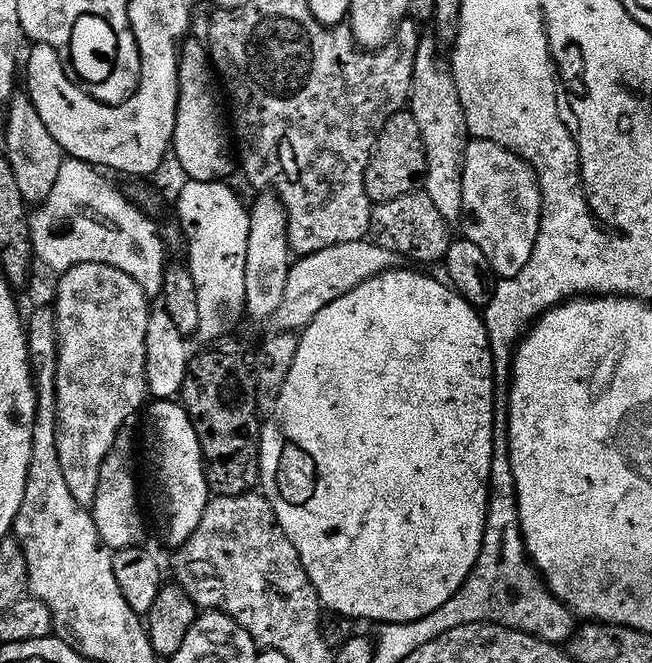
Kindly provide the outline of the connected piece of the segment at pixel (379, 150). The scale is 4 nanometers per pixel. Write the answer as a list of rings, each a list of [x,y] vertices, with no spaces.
[[[411,111],[396,112],[385,119],[376,137],[376,147],[364,171],[364,185],[373,205],[385,204],[394,198],[402,198],[406,194],[417,191],[418,181],[424,174],[424,143],[418,130],[418,122],[412,117]]]

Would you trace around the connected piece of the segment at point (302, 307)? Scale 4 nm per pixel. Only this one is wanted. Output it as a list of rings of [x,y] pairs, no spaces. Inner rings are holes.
[[[367,239],[330,246],[321,252],[299,257],[288,269],[286,292],[274,313],[274,321],[276,320],[277,324],[275,327],[280,330],[307,328],[308,323],[318,314],[318,310],[322,310],[370,277],[395,269],[397,264],[398,257],[395,252]]]

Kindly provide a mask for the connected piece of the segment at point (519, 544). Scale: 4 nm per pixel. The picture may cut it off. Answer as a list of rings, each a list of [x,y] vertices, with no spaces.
[[[500,434],[496,437],[496,449],[492,451],[492,478],[484,541],[476,565],[454,594],[450,605],[450,624],[454,628],[467,624],[501,624],[503,628],[513,628],[536,636],[547,644],[560,646],[575,633],[578,624],[572,609],[565,607],[551,592],[524,551],[515,494],[508,461],[508,438]]]

